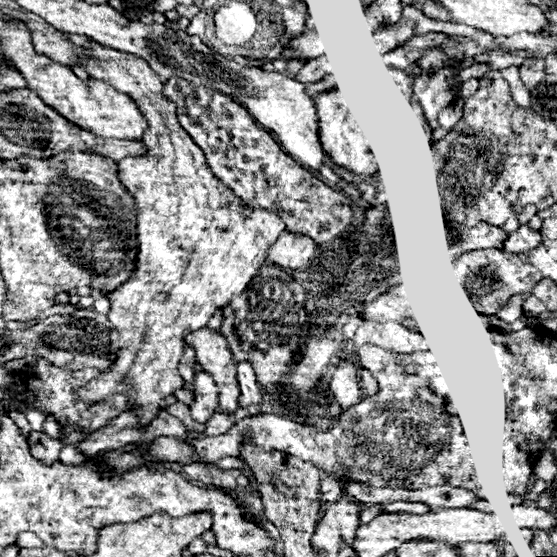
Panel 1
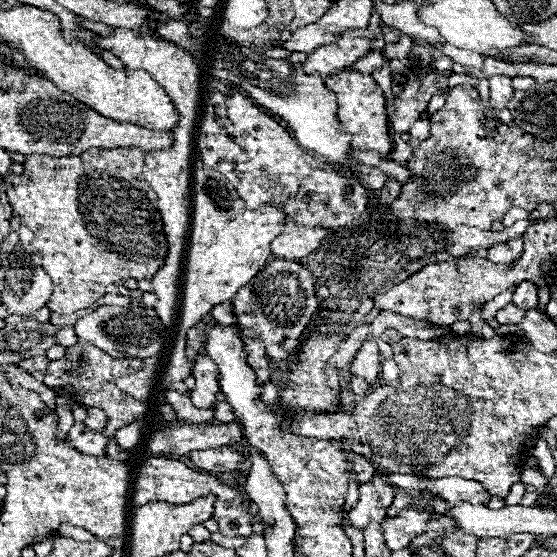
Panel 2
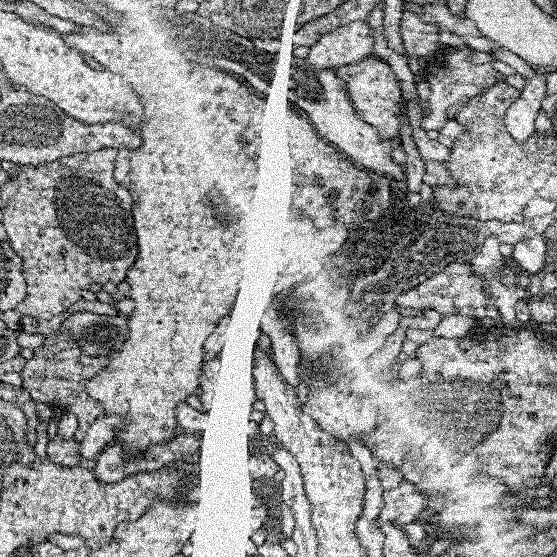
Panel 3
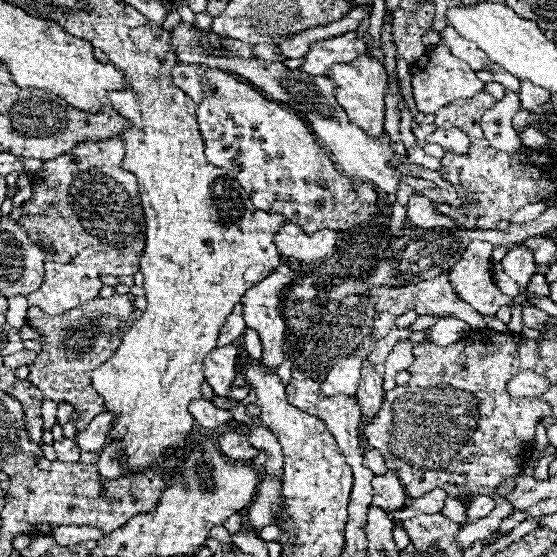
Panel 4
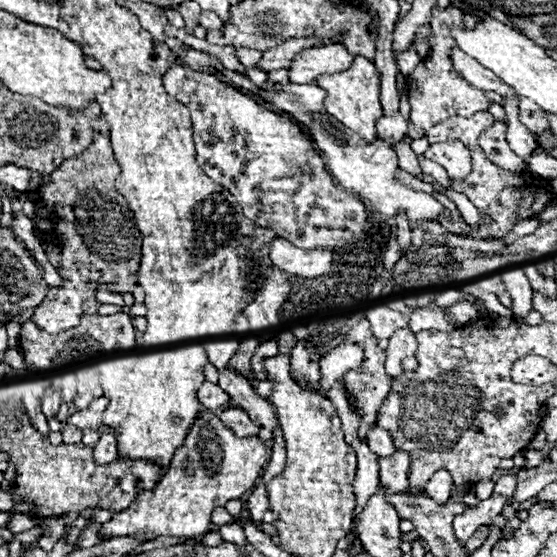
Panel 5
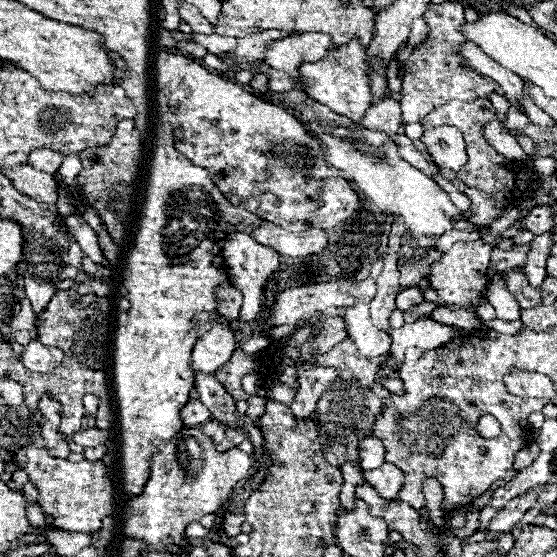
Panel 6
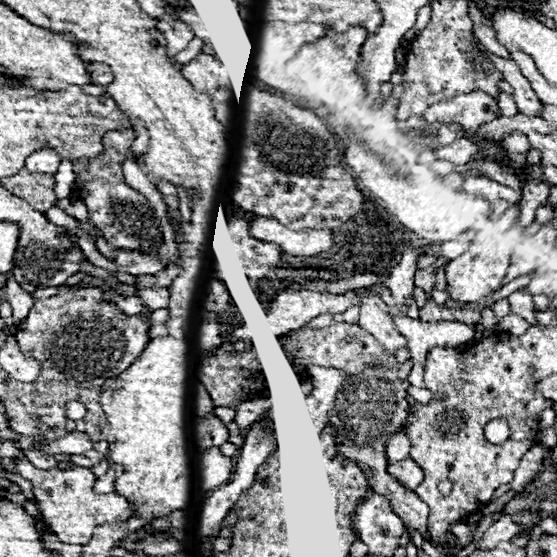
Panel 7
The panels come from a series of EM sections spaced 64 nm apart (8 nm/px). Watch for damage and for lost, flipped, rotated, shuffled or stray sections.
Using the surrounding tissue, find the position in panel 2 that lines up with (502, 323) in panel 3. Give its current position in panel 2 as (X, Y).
(475, 327)

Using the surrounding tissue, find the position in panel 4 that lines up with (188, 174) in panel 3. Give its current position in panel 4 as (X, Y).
(195, 168)

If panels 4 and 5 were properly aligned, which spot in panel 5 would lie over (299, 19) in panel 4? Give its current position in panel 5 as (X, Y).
(294, 28)

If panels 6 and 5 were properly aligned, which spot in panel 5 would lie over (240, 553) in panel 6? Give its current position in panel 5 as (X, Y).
(261, 540)

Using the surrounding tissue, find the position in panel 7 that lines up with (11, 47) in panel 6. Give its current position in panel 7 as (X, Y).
(2, 57)

